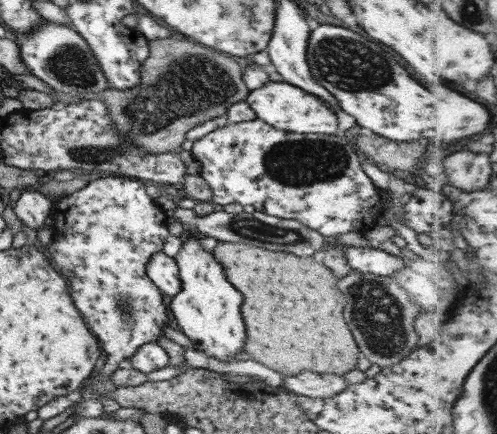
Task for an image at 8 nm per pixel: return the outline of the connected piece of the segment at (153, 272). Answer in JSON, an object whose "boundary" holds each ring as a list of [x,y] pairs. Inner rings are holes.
{"boundary":[[[159,251],[146,263],[146,275],[161,289],[163,295],[173,297],[181,291],[181,279],[175,258]]]}

